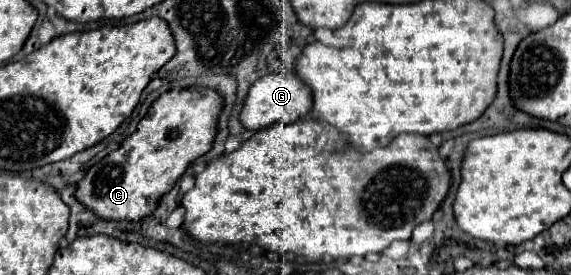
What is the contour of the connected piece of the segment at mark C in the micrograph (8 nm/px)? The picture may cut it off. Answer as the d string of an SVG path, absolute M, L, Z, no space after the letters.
M173 89L169 93L163 93L149 107L149 111L153 113L147 113L139 121L137 131L129 135L127 141L123 141L117 151L109 153L105 159L89 167L85 177L79 181L75 197L85 209L93 211L97 217L111 219L111 221L141 221L149 217L155 211L163 193L169 193L177 183L177 179L185 173L185 169L197 157L205 155L211 149L217 133L217 115L221 111L221 97L211 89L203 89L203 93L197 89L181 89L181 91Z

